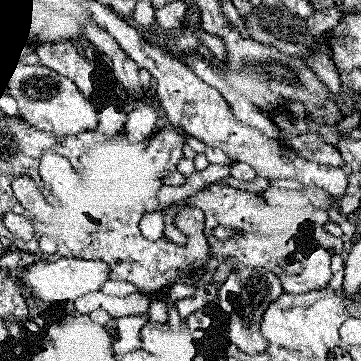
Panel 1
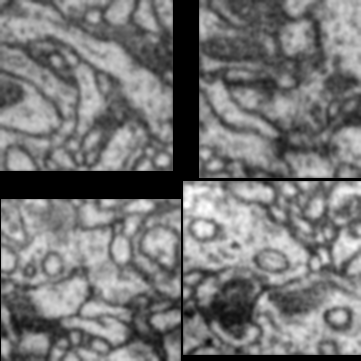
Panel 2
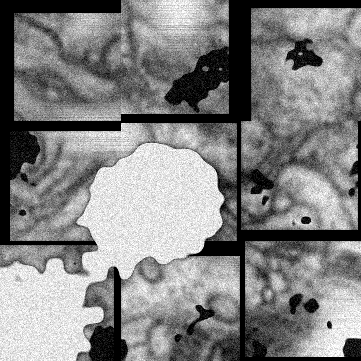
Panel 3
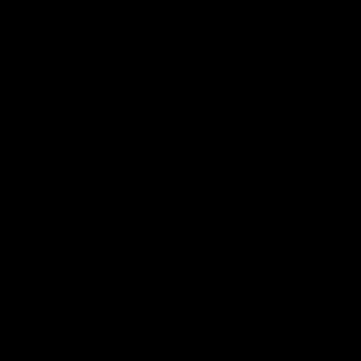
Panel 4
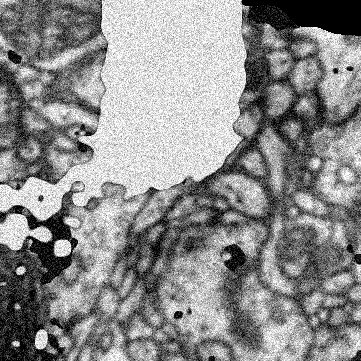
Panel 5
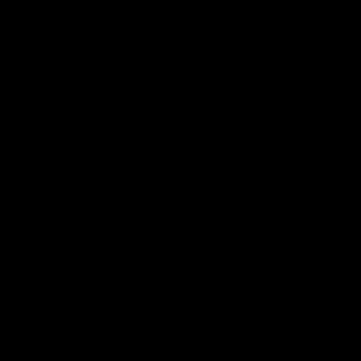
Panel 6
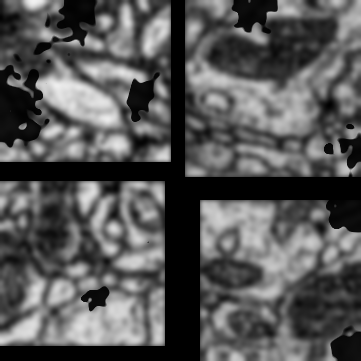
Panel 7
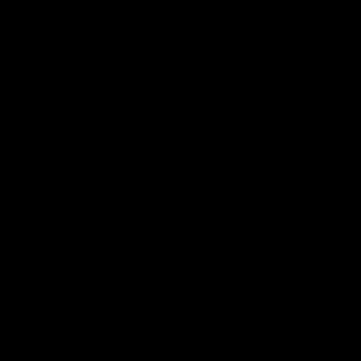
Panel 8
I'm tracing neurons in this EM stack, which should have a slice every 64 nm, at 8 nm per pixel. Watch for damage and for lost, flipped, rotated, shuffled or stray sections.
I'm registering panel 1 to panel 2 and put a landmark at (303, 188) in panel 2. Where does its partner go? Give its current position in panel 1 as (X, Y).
(328, 194)

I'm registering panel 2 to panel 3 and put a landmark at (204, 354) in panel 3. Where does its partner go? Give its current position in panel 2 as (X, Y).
(250, 301)

